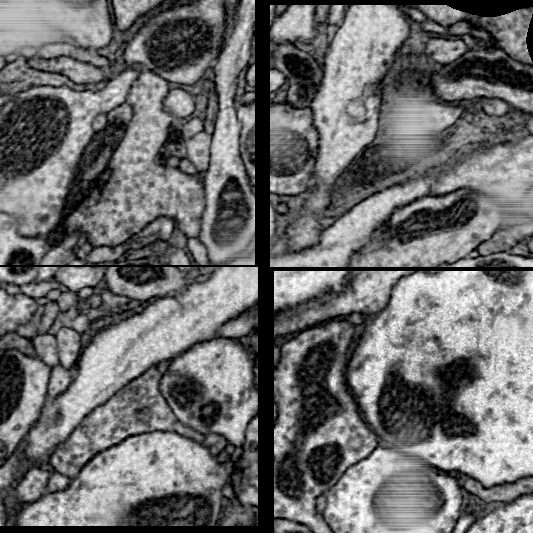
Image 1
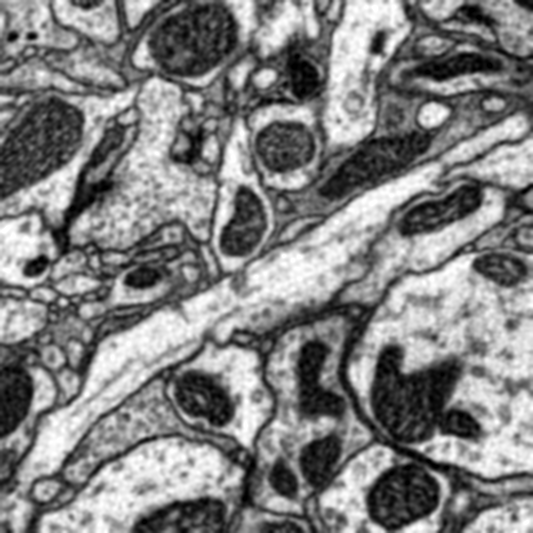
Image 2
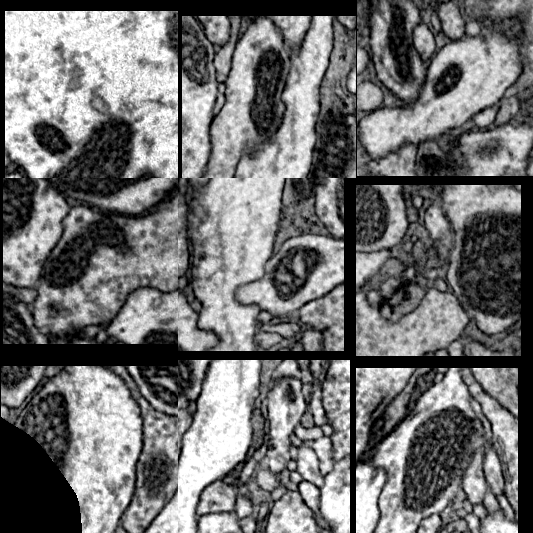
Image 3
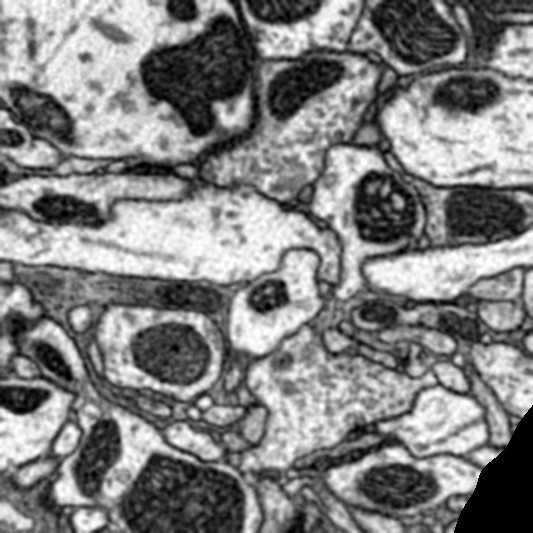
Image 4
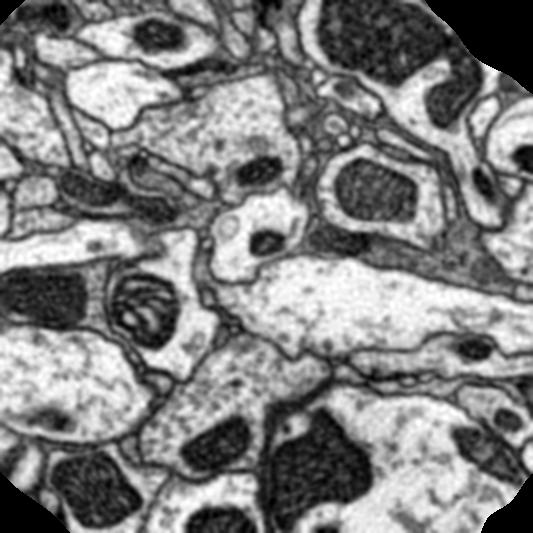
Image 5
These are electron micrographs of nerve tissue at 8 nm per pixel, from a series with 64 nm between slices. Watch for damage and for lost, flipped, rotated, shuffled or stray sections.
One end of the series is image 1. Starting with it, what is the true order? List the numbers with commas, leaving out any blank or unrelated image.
1, 2, 3, 4, 5

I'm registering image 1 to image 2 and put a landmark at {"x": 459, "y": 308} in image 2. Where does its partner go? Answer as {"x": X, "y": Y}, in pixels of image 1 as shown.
{"x": 466, "y": 312}

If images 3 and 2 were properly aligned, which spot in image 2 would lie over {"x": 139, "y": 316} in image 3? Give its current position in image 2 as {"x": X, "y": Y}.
{"x": 251, "y": 409}

